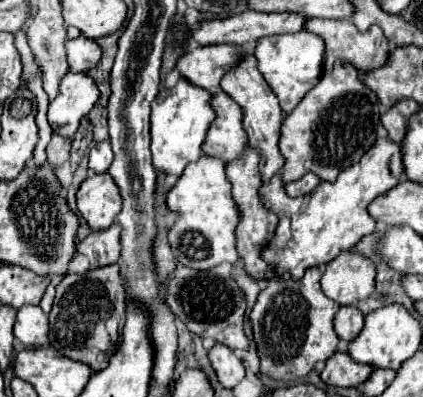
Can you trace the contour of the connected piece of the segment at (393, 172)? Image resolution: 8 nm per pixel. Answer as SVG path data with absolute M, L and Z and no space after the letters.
M380 140L378 144L374 144L358 164L342 170L342 174L338 174L336 182L320 182L312 194L300 196L300 198L290 198L284 192L284 184L280 180L278 174L274 174L274 178L270 178L268 184L262 184L262 202L266 202L266 206L278 214L280 224L276 228L274 238L268 242L266 248L262 248L262 260L268 262L274 270L274 278L282 278L282 274L290 274L292 280L300 280L304 276L306 268L314 268L314 266L322 266L328 264L334 256L338 256L344 250L350 250L356 246L356 242L368 234L374 232L376 228L376 220L368 214L366 206L380 194L388 192L390 188L394 188L400 178L402 178L404 170L402 170L402 152L400 146L390 142L390 140Z

